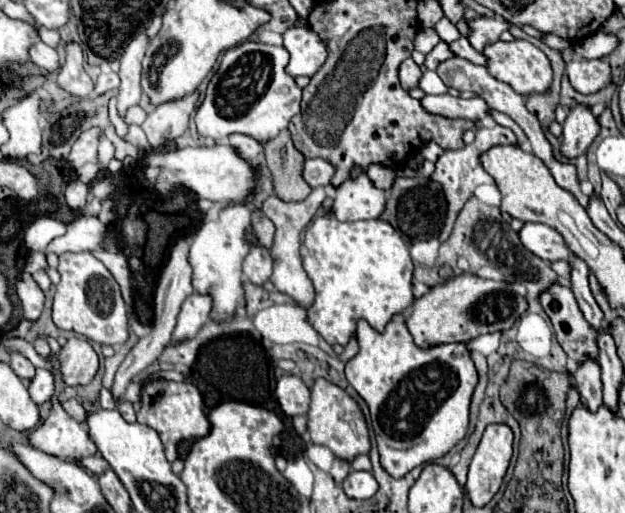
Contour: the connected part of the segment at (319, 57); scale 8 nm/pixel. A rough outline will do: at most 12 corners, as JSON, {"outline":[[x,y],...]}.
{"outline":[[309,26],[283,34],[287,72],[313,76],[327,46]]}

